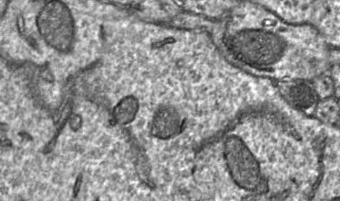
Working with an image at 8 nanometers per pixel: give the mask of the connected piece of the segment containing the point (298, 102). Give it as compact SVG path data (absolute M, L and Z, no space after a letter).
M284 79L276 82L282 97L294 108L307 116L314 116L319 102L318 94L311 81L301 79Z

